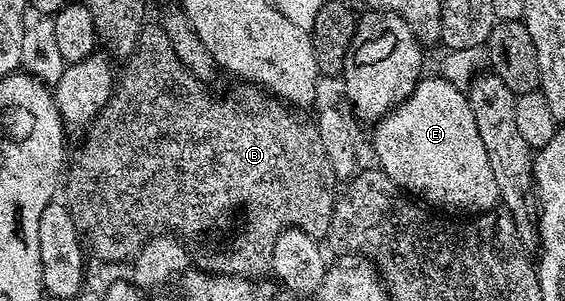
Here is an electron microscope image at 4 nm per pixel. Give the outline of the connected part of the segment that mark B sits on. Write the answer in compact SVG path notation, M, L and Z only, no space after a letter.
M146 27L146 28L144 28L144 29L142 29L142 31L141 31L141 38L140 38L140 39L139 39L139 40L137 40L137 51L136 51L136 53L134 53L134 54L133 54L133 56L132 56L132 57L130 57L130 58L128 58L128 61L127 61L127 64L126 64L126 65L129 65L129 66L127 66L127 67L126 67L126 69L125 69L125 74L123 74L123 75L122 75L122 77L121 77L121 74L120 74L120 77L119 77L119 80L118 80L118 81L117 81L117 82L116 82L116 85L115 85L115 88L114 88L114 90L113 90L113 94L112 94L112 95L111 95L111 96L109 96L109 102L107 102L107 104L106 104L106 105L105 105L105 106L104 106L104 107L103 107L103 108L102 108L102 109L101 109L101 110L100 110L100 111L99 111L99 115L98 115L98 116L97 116L97 117L96 117L96 118L95 118L95 119L94 119L94 121L93 121L93 122L91 122L91 124L89 124L89 127L88 127L88 129L86 129L86 130L84 130L84 133L83 133L83 137L85 137L85 142L83 142L83 143L82 143L82 145L81 145L81 150L79 150L79 151L78 151L78 153L77 153L77 154L75 154L75 155L74 155L74 157L73 157L73 154L72 154L72 157L71 157L71 160L70 160L70 161L69 161L69 162L68 162L68 165L67 165L67 177L68 177L68 173L69 173L69 198L67 198L67 204L68 204L68 206L69 206L69 210L71 210L71 212L73 212L73 217L74 217L74 218L75 218L75 220L76 220L76 221L77 221L77 227L78 227L78 229L80 229L80 230L81 230L81 232L82 232L82 234L83 234L83 237L84 237L84 240L85 240L85 241L86 241L86 242L87 242L87 245L88 245L88 248L89 248L89 249L90 249L90 250L91 250L91 253L92 253L92 249L91 249L91 248L93 248L93 253L94 253L94 255L95 255L95 256L97 256L97 257L98 257L98 259L99 259L99 260L101 260L101 261L125 261L125 260L127 260L127 261L126 261L126 262L128 262L128 261L129 261L129 260L130 260L130 259L133 259L133 258L136 258L136 256L137 256L137 253L138 253L138 251L140 251L140 250L141 250L141 249L142 249L142 248L143 248L143 246L144 246L144 245L145 245L145 242L146 242L146 241L148 241L148 239L149 239L149 238L151 238L151 237L153 237L153 236L154 236L154 234L156 234L156 233L157 233L157 232L158 232L158 231L168 231L168 232L169 232L169 233L170 233L170 234L173 234L173 235L176 235L176 236L177 236L177 237L178 237L178 238L181 238L181 239L184 239L184 240L185 240L185 241L186 241L186 242L187 242L187 245L188 245L188 248L189 248L189 249L190 249L190 250L191 250L191 253L192 253L192 256L193 256L193 257L194 257L194 258L196 258L196 256L197 256L197 257L198 257L198 259L199 259L199 260L201 260L201 261L205 261L205 265L204 265L204 264L203 264L203 269L204 269L204 272L207 272L207 273L216 273L216 274L218 274L218 275L228 275L228 276L231 276L231 277L247 277L247 278L250 278L250 279L258 279L258 278L257 278L257 277L261 277L261 276L263 276L263 275L264 275L264 273L265 273L265 272L266 272L266 273L267 273L267 274L268 274L268 273L269 273L269 272L270 272L270 270L272 270L272 267L273 267L273 265L272 265L272 252L273 252L273 251L274 251L274 250L275 250L275 243L276 243L276 240L277 240L277 239L279 239L279 237L280 237L280 235L281 235L281 233L282 233L282 232L284 232L284 231L285 231L285 230L286 230L286 229L288 229L288 228L290 228L290 227L292 227L292 228L294 228L294 229L298 229L298 230L301 230L301 231L303 231L303 232L306 232L306 233L307 233L307 235L309 235L309 236L311 236L311 237L313 237L313 238L316 238L316 239L321 239L321 238L324 238L324 237L325 237L325 236L326 236L326 234L328 234L328 232L329 232L329 228L330 228L330 227L331 227L331 219L332 219L332 218L333 218L333 208L334 208L334 207L335 207L335 206L337 206L337 198L338 198L338 196L339 196L339 182L338 182L338 179L337 179L337 176L336 176L336 175L335 175L335 171L331 171L331 163L330 163L330 161L329 161L329 160L327 160L327 151L326 151L326 150L325 150L325 149L324 149L324 147L323 147L323 139L319 139L319 131L318 131L318 130L317 130L317 127L316 127L316 124L314 124L314 122L313 122L313 121L312 121L312 120L309 120L309 121L300 121L300 119L299 119L299 118L297 118L297 117L296 117L296 115L295 115L295 114L293 114L293 113L296 113L296 112L294 112L294 110L293 110L293 109L292 109L292 108L290 108L290 106L289 106L289 105L288 105L288 104L285 104L285 103L282 103L282 102L281 102L281 101L280 101L280 100L278 100L278 98L276 98L276 97L274 97L274 96L272 96L272 95L261 95L261 96L265 96L265 97L257 97L257 98L255 98L255 99L254 99L254 101L220 101L220 99L219 99L219 98L217 98L217 97L212 97L212 95L211 95L211 94L209 94L209 93L208 93L208 91L207 91L207 90L205 90L205 89L208 89L208 88L207 88L207 85L206 85L206 82L203 82L203 81L200 81L200 80L199 80L199 79L195 79L195 75L191 75L191 71L187 71L187 67L183 67L183 63L179 63L179 55L175 55L175 47L171 47L171 39L167 39L167 35L166 35L166 34L165 34L165 33L164 33L164 31L163 31L163 30L162 30L162 29L160 29L160 28L159 28L159 27L153 27L153 29L152 29L152 27Z

